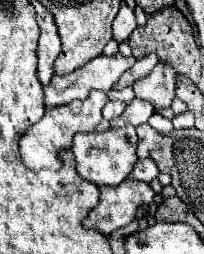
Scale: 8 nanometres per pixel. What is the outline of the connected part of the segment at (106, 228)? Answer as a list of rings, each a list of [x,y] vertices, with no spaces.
[[[125,179],[117,187],[101,187],[101,201],[85,219],[85,227],[93,227],[105,235],[129,225],[141,205],[153,203],[155,191],[145,181]]]

